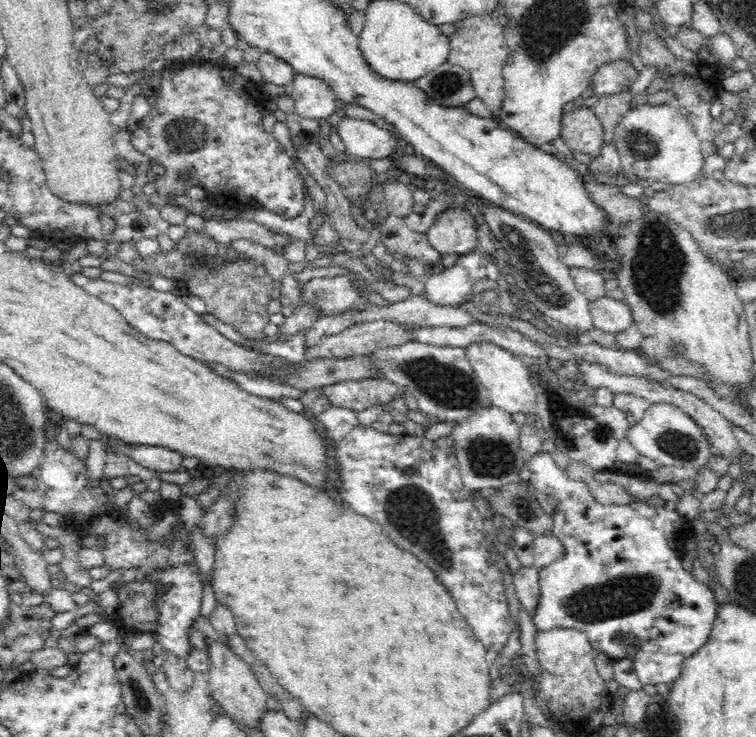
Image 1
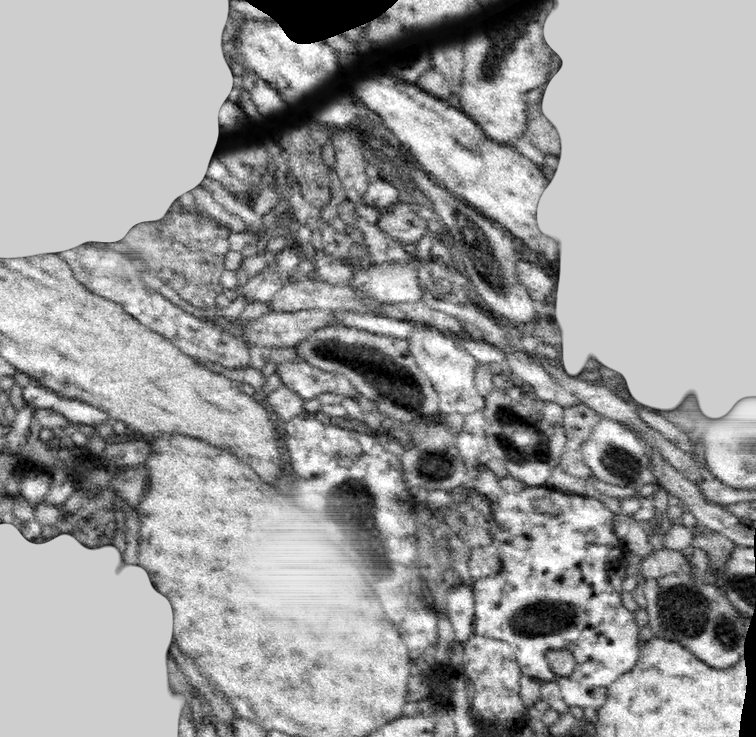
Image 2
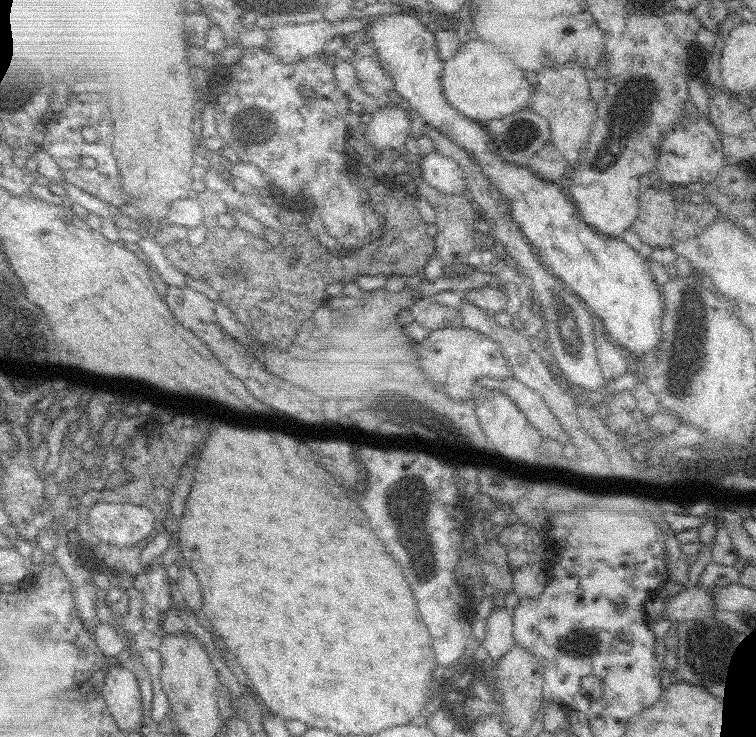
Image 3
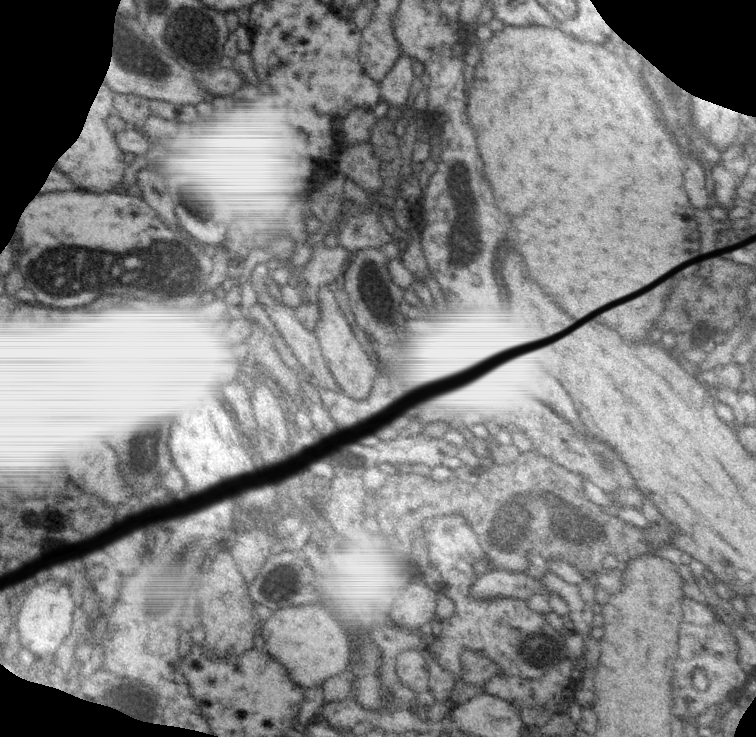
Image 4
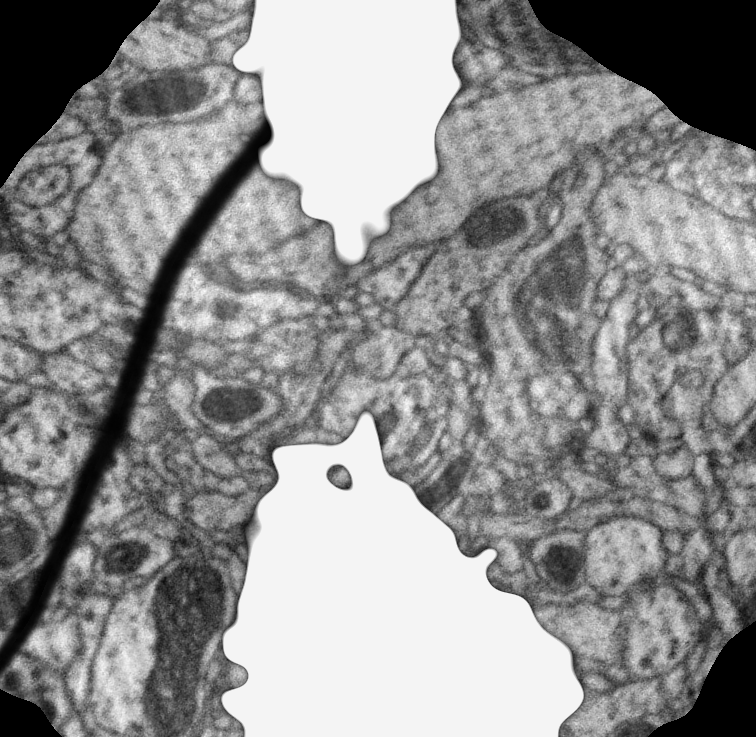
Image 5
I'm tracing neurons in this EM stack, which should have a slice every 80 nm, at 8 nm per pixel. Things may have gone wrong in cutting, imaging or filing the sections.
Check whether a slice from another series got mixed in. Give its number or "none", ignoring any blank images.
none

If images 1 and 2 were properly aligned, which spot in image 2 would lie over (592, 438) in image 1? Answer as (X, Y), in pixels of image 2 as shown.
(534, 448)

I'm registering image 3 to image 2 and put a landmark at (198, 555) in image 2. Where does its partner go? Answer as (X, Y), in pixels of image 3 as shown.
(246, 535)

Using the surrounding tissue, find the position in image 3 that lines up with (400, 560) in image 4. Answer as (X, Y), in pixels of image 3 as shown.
(396, 188)

